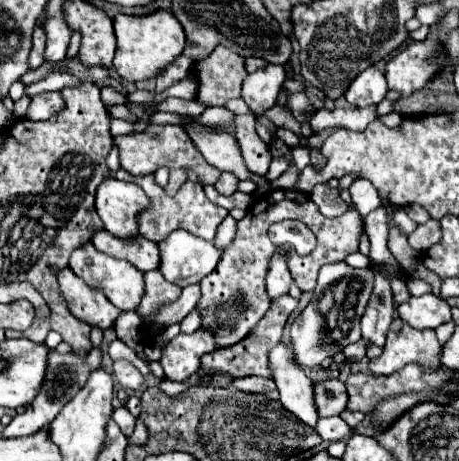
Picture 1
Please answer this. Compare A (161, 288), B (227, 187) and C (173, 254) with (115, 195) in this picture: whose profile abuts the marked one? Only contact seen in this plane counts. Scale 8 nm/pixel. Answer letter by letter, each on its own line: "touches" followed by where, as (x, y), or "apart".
A: apart
B: apart
C: apart

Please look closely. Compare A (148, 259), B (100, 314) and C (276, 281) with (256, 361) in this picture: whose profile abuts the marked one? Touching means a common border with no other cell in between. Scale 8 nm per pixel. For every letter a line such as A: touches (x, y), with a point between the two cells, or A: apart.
A: apart
B: apart
C: touches (279, 296)

